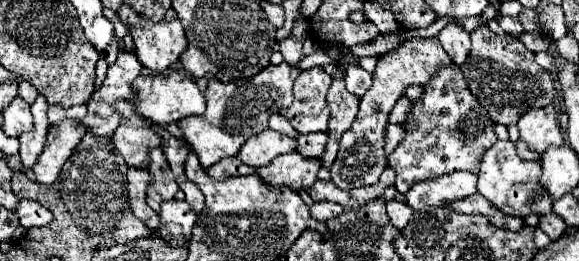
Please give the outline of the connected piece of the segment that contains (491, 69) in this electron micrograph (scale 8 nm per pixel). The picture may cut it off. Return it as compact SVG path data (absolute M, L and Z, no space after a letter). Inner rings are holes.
M478 27L470 33L472 49L468 61L460 67L468 89L480 105L488 111L494 123L512 125L520 119L526 109L546 107L554 99L554 75L534 63L534 53L528 51L520 41L502 39L494 35L488 27Z

